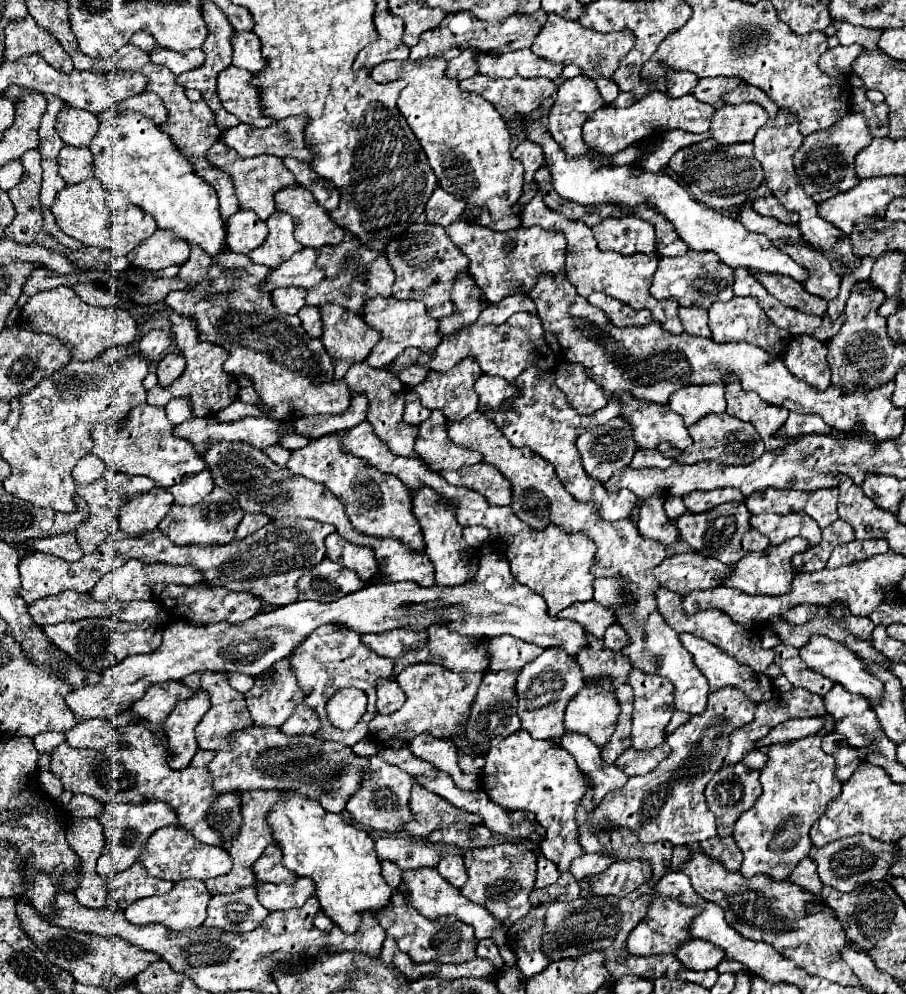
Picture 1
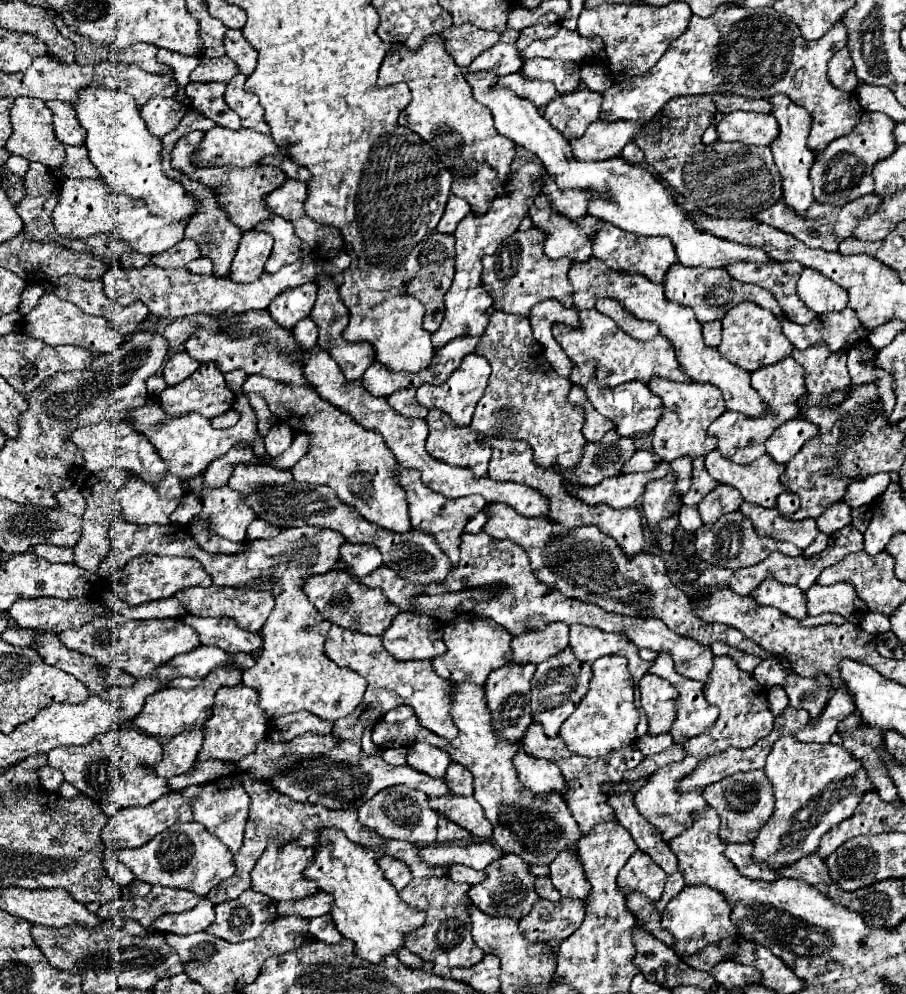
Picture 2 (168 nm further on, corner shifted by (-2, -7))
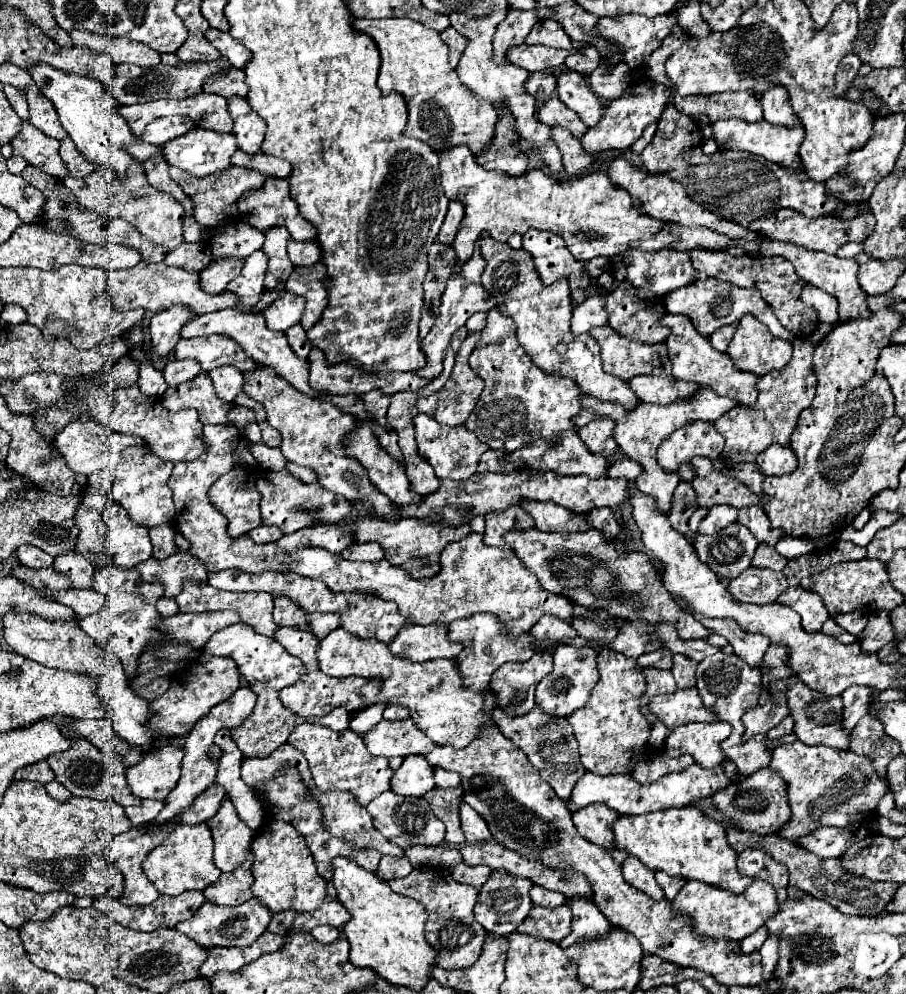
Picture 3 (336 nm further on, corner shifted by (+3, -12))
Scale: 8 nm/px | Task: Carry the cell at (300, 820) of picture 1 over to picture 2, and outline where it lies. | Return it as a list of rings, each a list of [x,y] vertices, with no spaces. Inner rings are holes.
[[[330,828],[318,832],[318,846],[314,848],[314,860],[304,872],[306,880],[318,884],[320,890],[334,896],[332,920],[338,932],[354,942],[354,950],[368,962],[380,962],[386,954],[394,954],[402,948],[404,934],[424,924],[424,912],[410,908],[396,892],[390,880],[384,878],[376,864],[376,854],[344,836],[344,832]]]

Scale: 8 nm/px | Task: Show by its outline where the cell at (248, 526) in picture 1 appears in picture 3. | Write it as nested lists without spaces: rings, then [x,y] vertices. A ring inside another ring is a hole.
[[[259,525],[255,527],[249,537],[255,541],[255,543],[271,543],[271,541],[277,541],[281,539],[285,533],[281,529],[275,529],[275,525]]]

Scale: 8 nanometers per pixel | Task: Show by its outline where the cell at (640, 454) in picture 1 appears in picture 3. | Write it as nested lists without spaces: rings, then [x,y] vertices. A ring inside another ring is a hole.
[[[619,457],[617,461],[611,463],[611,467],[607,469],[607,475],[613,479],[627,479],[627,481],[635,481],[641,473],[641,465],[637,461],[631,461],[629,457]]]

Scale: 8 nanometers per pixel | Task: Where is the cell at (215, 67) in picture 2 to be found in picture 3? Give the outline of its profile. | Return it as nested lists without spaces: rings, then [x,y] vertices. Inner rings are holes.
[[[231,69],[227,75],[215,75],[205,81],[203,87],[205,93],[215,93],[225,99],[231,97],[247,97],[247,85],[245,85],[245,73],[239,69]]]

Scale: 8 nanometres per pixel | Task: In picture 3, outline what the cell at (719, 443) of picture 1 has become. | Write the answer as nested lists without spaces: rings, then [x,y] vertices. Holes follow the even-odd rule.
[[[797,337],[793,341],[791,361],[781,371],[771,371],[771,373],[759,377],[759,381],[757,381],[757,387],[759,387],[757,405],[751,409],[735,407],[713,423],[715,429],[725,437],[723,457],[727,457],[729,461],[737,461],[737,463],[739,461],[751,463],[771,443],[779,443],[783,447],[789,445],[789,439],[791,439],[791,433],[795,429],[799,413],[807,405],[811,405],[811,401],[815,397],[817,377],[815,377],[815,371],[811,369],[813,351],[815,351],[815,345],[809,339]]]

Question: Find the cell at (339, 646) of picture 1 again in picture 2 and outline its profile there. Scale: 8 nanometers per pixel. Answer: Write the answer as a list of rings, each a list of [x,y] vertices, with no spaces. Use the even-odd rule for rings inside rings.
[[[332,626],[326,644],[324,644],[326,656],[336,662],[338,666],[346,666],[360,676],[366,678],[368,688],[364,692],[364,702],[356,706],[356,712],[350,716],[340,718],[334,722],[332,734],[340,740],[360,740],[366,728],[376,726],[384,714],[400,704],[408,704],[414,708],[416,716],[420,718],[420,724],[428,730],[432,730],[438,736],[444,736],[448,740],[456,738],[458,730],[450,718],[450,682],[440,678],[434,670],[430,660],[410,660],[410,662],[400,662],[392,658],[388,652],[382,648],[380,636],[368,636],[356,630],[346,630],[340,626]]]

